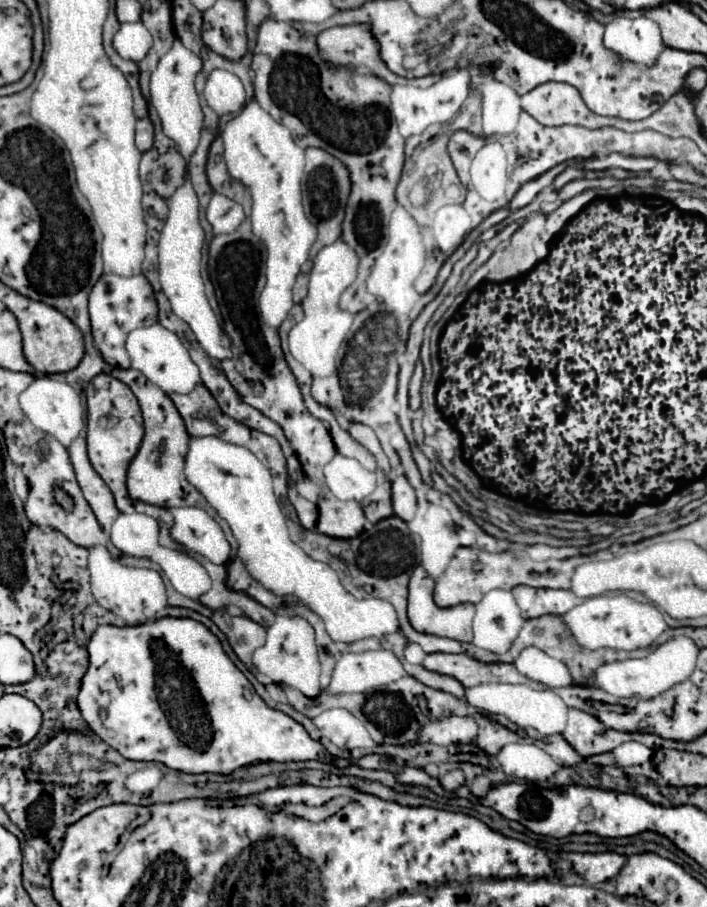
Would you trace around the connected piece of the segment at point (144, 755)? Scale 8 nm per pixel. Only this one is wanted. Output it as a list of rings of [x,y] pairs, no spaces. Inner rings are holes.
[[[160,618],[132,628],[98,626],[88,654],[90,668],[82,678],[78,706],[88,726],[128,760],[154,760],[186,774],[232,774],[242,766],[260,762],[326,762],[328,758],[326,748],[312,740],[302,724],[266,706],[248,678],[226,656],[220,640],[196,620]]]

